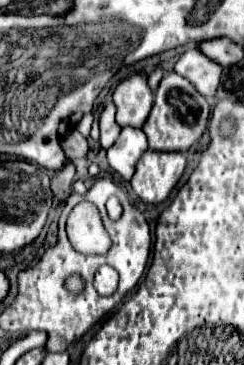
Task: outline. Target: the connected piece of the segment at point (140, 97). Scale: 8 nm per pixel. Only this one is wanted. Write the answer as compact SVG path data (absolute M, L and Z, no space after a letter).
M131 75L121 81L113 93L113 101L117 105L117 123L121 127L143 127L153 107L153 93L147 85L147 77Z

